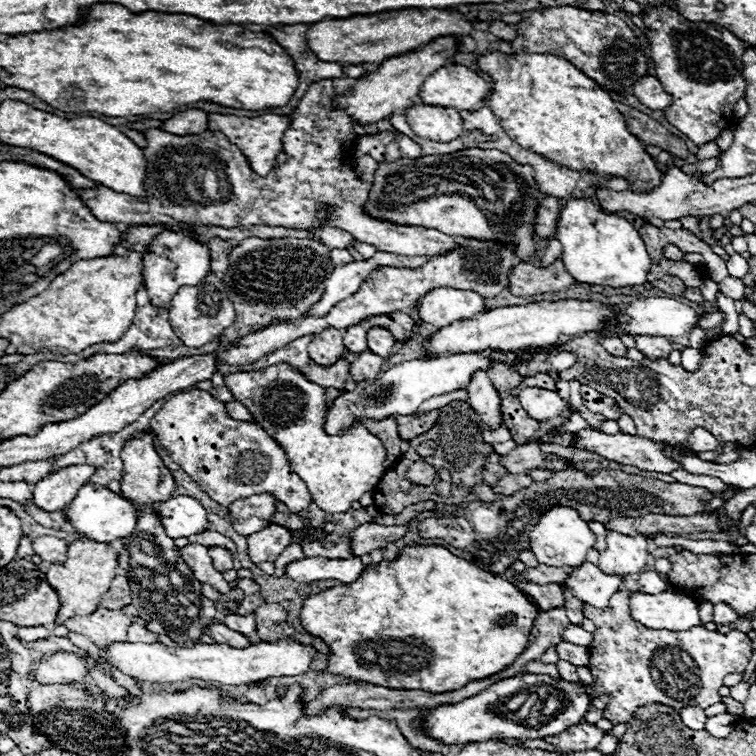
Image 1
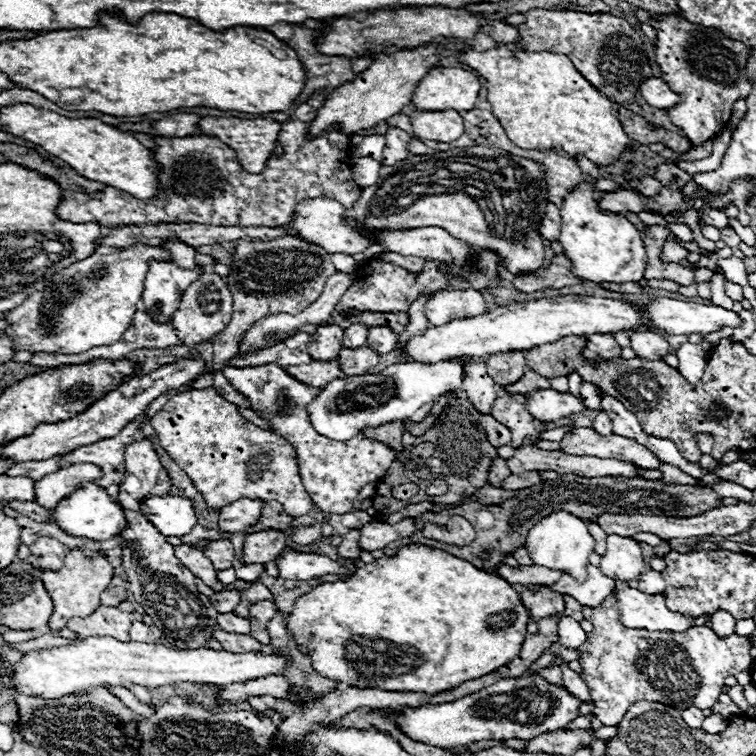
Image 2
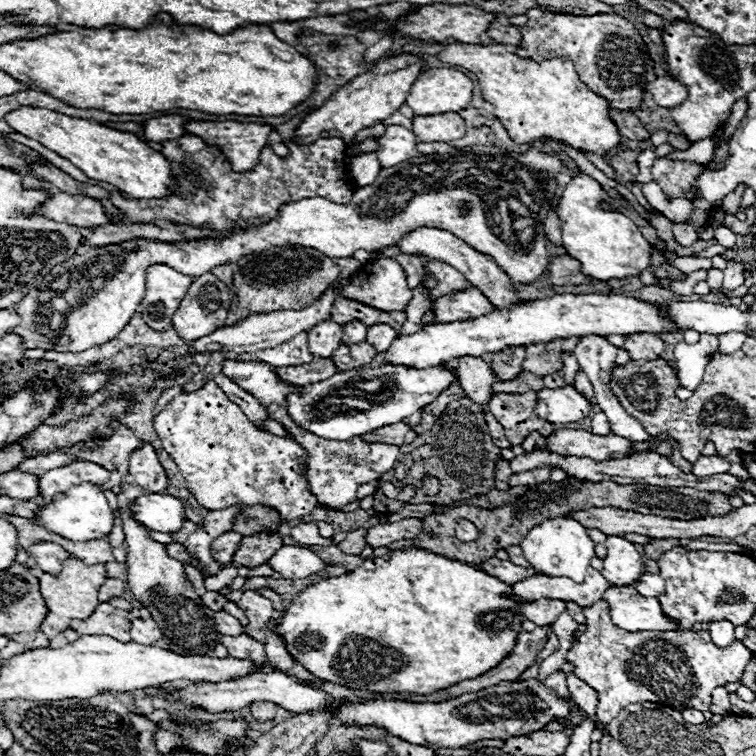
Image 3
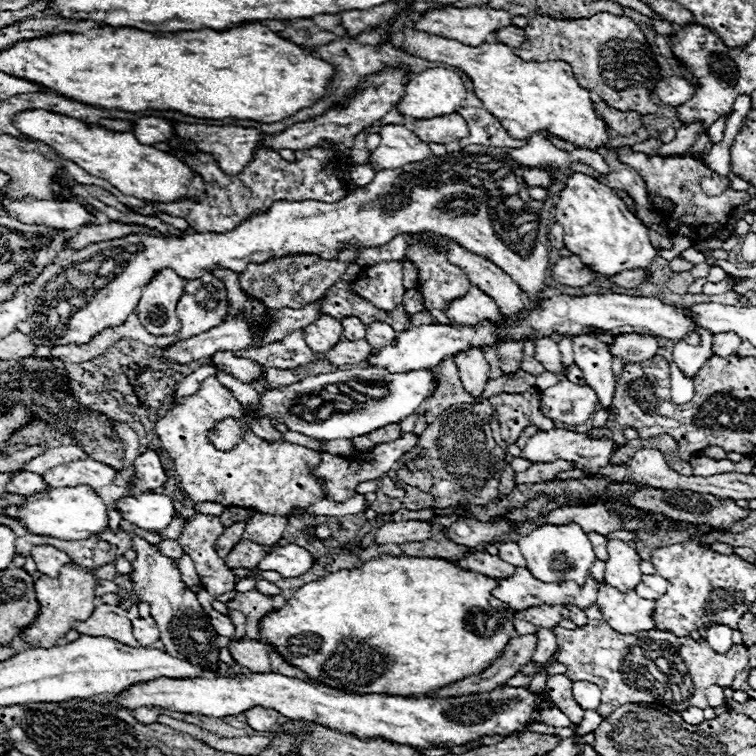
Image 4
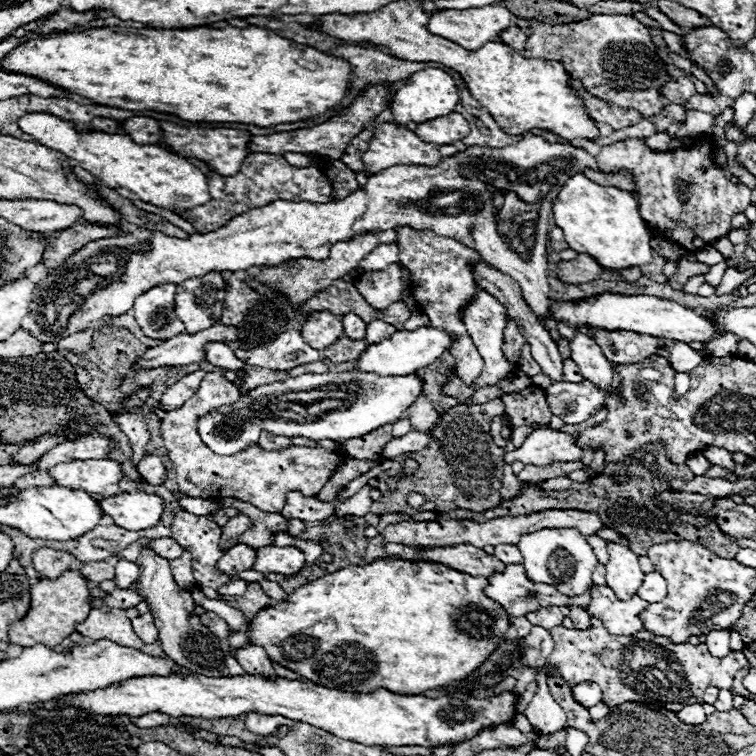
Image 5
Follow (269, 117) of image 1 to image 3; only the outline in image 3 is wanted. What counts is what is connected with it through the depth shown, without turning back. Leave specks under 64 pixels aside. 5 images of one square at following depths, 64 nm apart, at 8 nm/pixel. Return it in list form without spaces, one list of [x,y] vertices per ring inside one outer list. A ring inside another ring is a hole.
[[[228,120],[228,122],[188,122],[184,126],[184,130],[186,130],[186,134],[202,138],[208,146],[216,146],[218,150],[222,150],[222,154],[226,154],[226,158],[230,160],[230,166],[234,172],[244,172],[244,170],[250,170],[258,164],[258,154],[266,146],[268,134],[272,132],[272,128],[266,124],[242,124],[242,122],[234,122],[234,120]]]

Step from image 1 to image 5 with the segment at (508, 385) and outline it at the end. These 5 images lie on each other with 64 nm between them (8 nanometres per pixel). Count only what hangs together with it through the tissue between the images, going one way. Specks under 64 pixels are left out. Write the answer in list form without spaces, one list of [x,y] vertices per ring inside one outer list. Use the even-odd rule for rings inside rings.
[[[508,320],[508,328],[504,330],[504,354],[510,362],[518,364],[518,358],[520,358],[520,350],[522,346],[526,344],[524,336],[520,334],[520,328],[516,324],[516,320]]]

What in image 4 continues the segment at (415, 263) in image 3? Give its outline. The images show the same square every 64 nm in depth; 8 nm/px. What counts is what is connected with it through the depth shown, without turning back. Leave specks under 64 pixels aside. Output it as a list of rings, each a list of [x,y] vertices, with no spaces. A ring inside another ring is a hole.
[[[402,258],[402,268],[404,268],[404,286],[416,288],[418,286],[418,270],[414,270],[416,266],[412,262],[408,262],[406,258]]]

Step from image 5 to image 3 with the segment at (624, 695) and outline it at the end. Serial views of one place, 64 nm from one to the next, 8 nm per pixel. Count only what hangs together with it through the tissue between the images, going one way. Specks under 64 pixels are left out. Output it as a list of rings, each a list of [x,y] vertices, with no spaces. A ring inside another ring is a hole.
[[[598,600],[594,606],[584,608],[586,630],[576,632],[576,642],[566,654],[566,660],[574,664],[572,674],[582,678],[598,692],[598,722],[608,724],[626,704],[638,702],[658,702],[664,706],[674,706],[674,710],[696,708],[706,712],[710,706],[710,692],[716,686],[726,686],[736,682],[744,672],[746,664],[752,658],[752,652],[740,642],[734,640],[728,648],[718,648],[712,644],[708,632],[626,632],[612,624],[608,614],[608,604]]]

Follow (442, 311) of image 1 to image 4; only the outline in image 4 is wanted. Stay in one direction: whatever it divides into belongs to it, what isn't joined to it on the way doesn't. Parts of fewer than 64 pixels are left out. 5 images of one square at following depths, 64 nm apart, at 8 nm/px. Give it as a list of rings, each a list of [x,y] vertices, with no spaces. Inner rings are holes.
[[[470,288],[470,294],[466,294],[464,298],[454,300],[448,308],[446,314],[462,326],[476,326],[482,320],[490,320],[494,324],[500,324],[502,320],[502,312],[498,308],[498,304],[484,294],[480,288]]]

